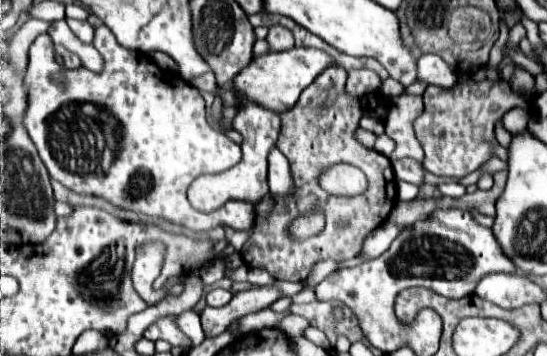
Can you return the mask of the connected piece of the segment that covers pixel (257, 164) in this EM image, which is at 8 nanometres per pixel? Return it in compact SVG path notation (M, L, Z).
M240 98L240 108L234 118L234 128L244 136L242 162L222 174L200 176L198 180L192 182L192 186L188 190L188 198L190 198L192 206L200 212L212 212L212 210L220 208L224 202L228 202L228 198L236 198L242 202L250 202L252 206L258 206L262 202L262 198L269 193L267 184L268 152L270 152L270 148L276 146L276 138L280 132L280 116L276 112L270 112L270 110L250 102L250 100Z

